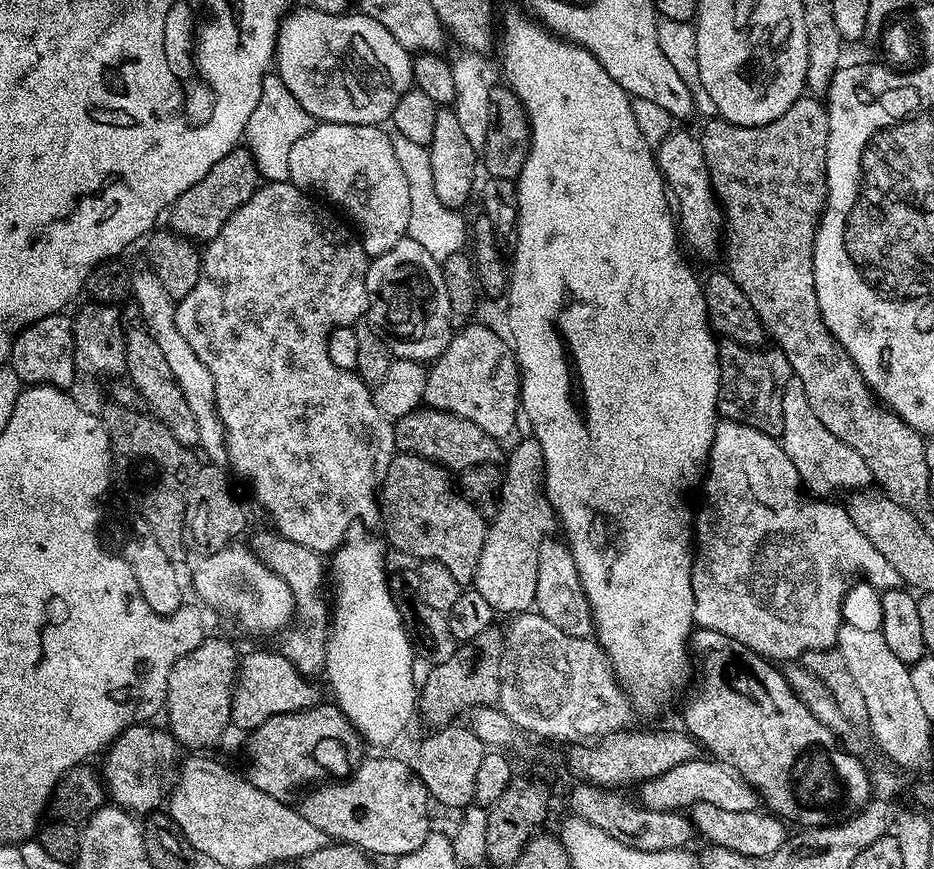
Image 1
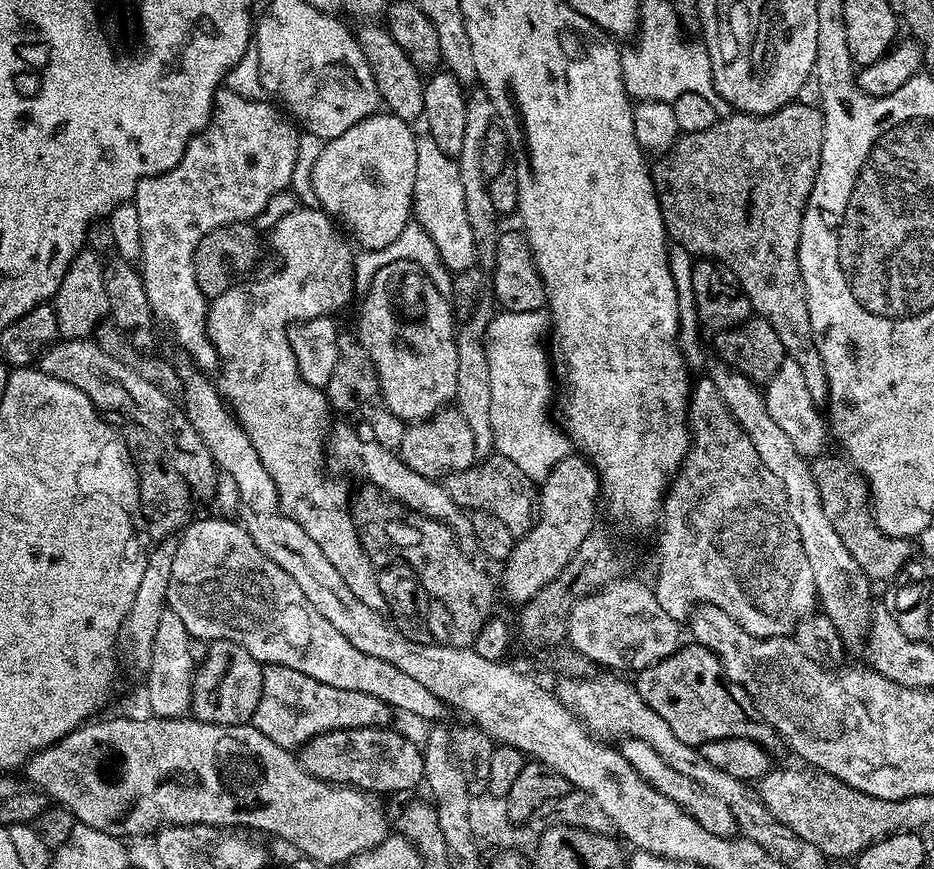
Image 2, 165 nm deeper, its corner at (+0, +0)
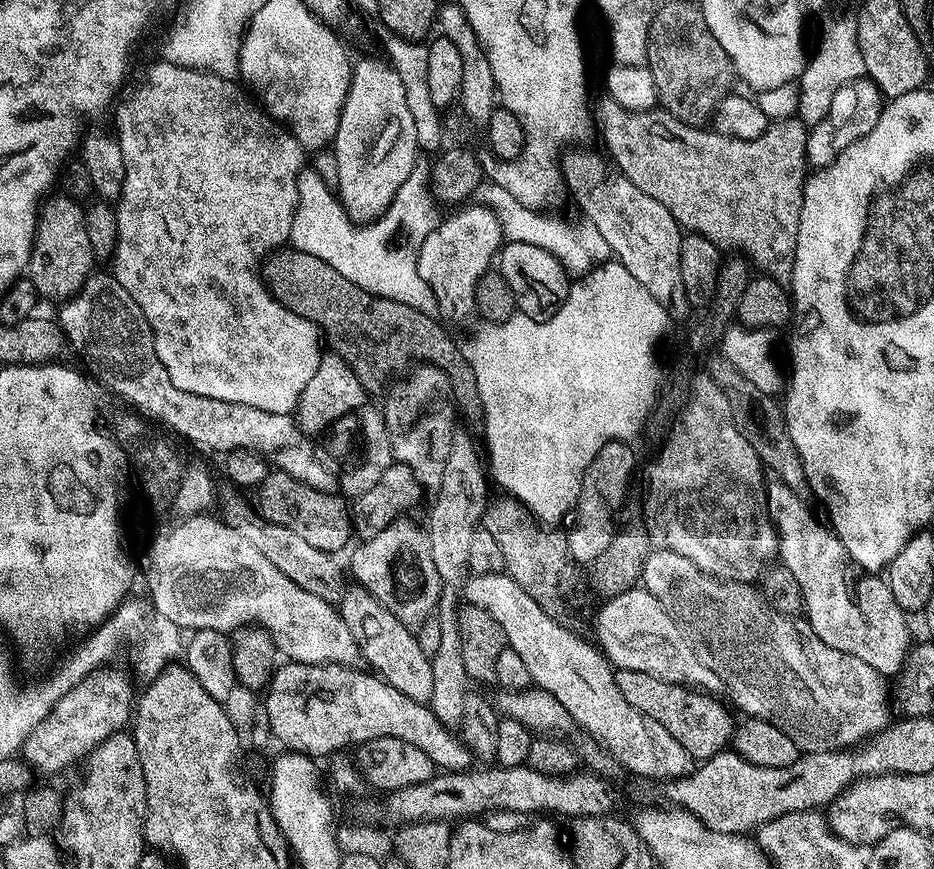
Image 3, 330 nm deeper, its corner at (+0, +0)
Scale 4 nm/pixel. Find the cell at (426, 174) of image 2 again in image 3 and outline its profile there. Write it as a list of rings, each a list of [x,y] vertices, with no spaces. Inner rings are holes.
[[[491,182],[481,183],[479,190],[476,191],[475,199],[485,208],[490,208],[493,214],[500,219],[503,235],[508,240],[530,242],[530,246],[542,246],[542,250],[554,254],[554,258],[558,260],[569,277],[585,276],[587,272],[609,259],[610,253],[606,238],[602,238],[602,234],[598,234],[596,227],[590,223],[581,223],[582,226],[579,228],[578,225],[571,224],[568,220],[547,216],[544,210],[531,208],[518,202],[518,198],[514,198],[514,194],[509,194],[507,190],[502,190],[502,186]]]

